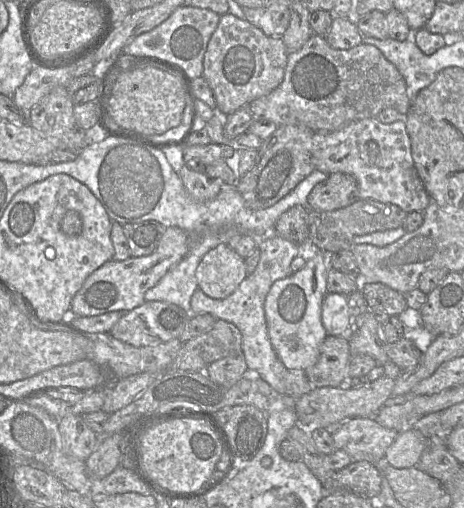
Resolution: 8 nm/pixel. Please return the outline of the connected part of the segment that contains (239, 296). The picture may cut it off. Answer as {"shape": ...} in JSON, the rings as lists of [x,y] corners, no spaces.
{"shape":[[[278,235],[258,238],[257,247],[260,260],[255,271],[248,274],[232,294],[224,299],[213,299],[198,287],[191,297],[191,310],[196,315],[211,314],[216,319],[234,324],[241,332],[242,353],[249,372],[256,372],[277,394],[298,398],[309,393],[313,386],[304,370],[286,368],[277,356],[268,335],[264,302],[272,284],[292,274],[290,265],[300,255],[300,247]]]}

